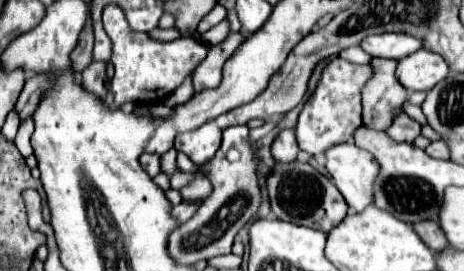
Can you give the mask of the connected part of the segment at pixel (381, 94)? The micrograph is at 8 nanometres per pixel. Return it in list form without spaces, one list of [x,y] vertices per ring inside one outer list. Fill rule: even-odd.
[[[373,59],[371,65],[375,69],[375,77],[371,77],[367,89],[363,89],[363,125],[385,131],[393,121],[391,109],[401,107],[409,97],[409,91],[395,75],[397,61]]]

